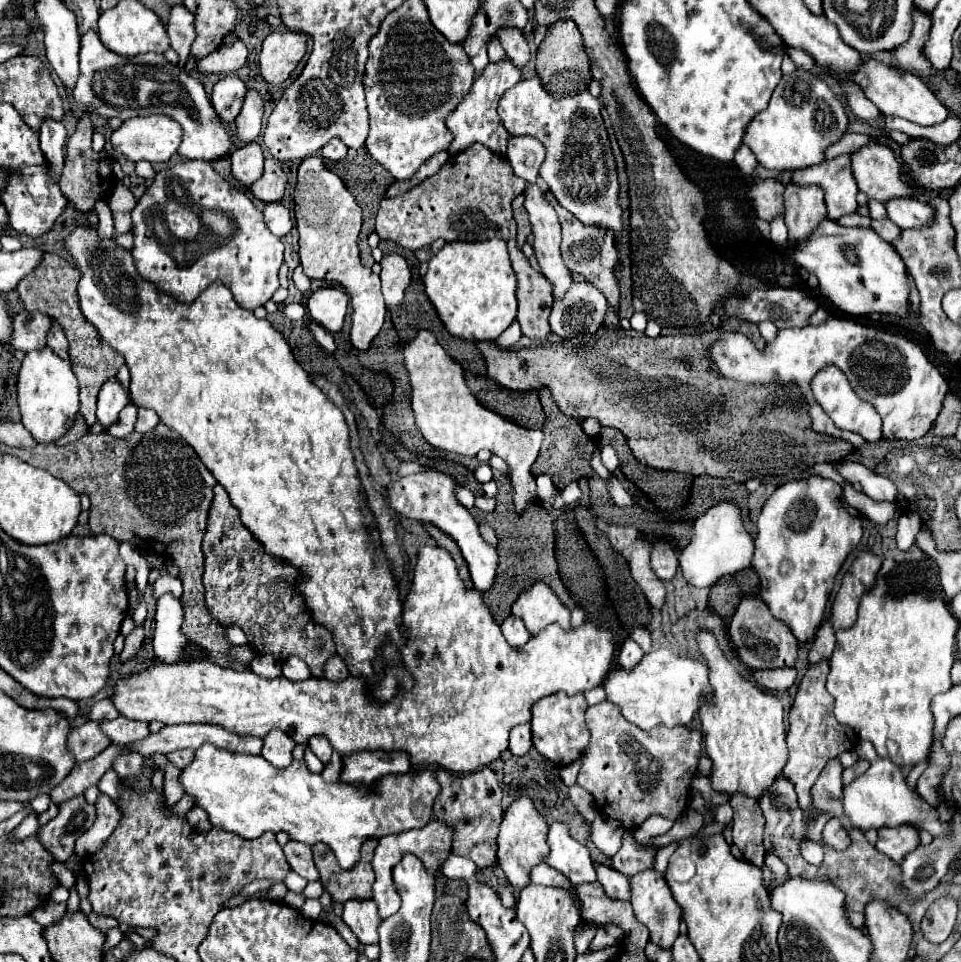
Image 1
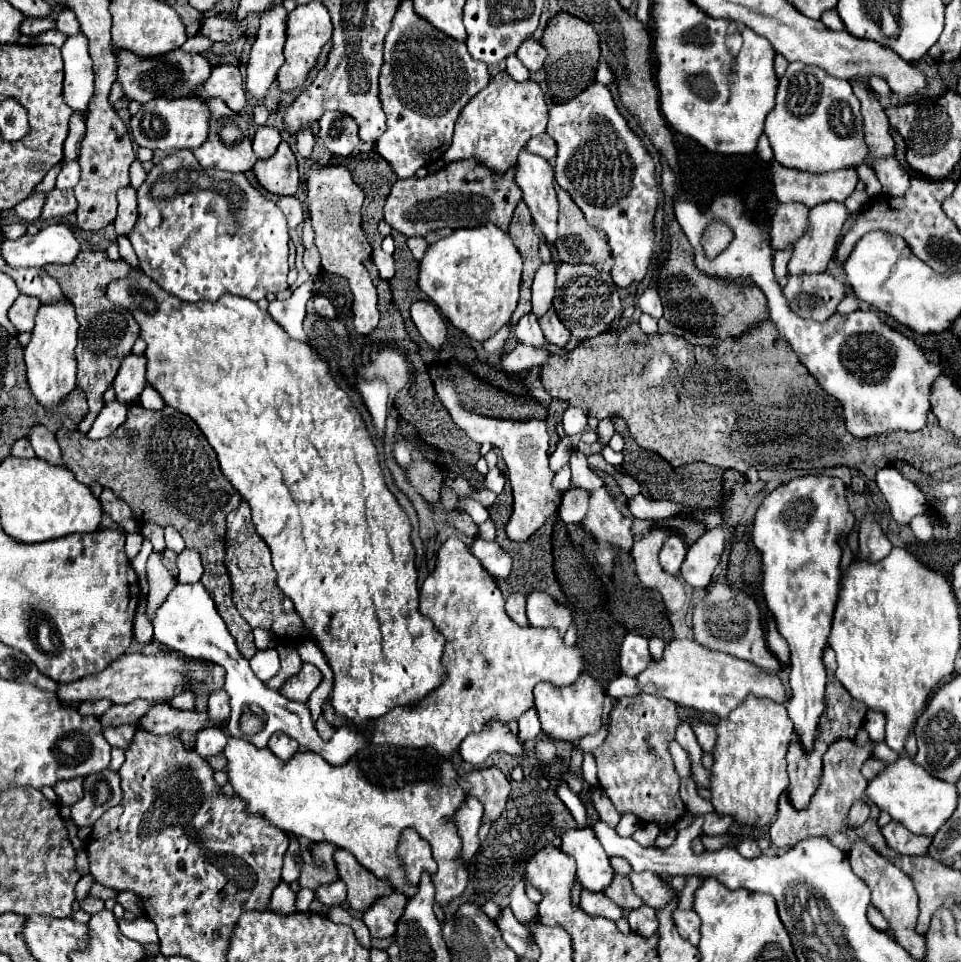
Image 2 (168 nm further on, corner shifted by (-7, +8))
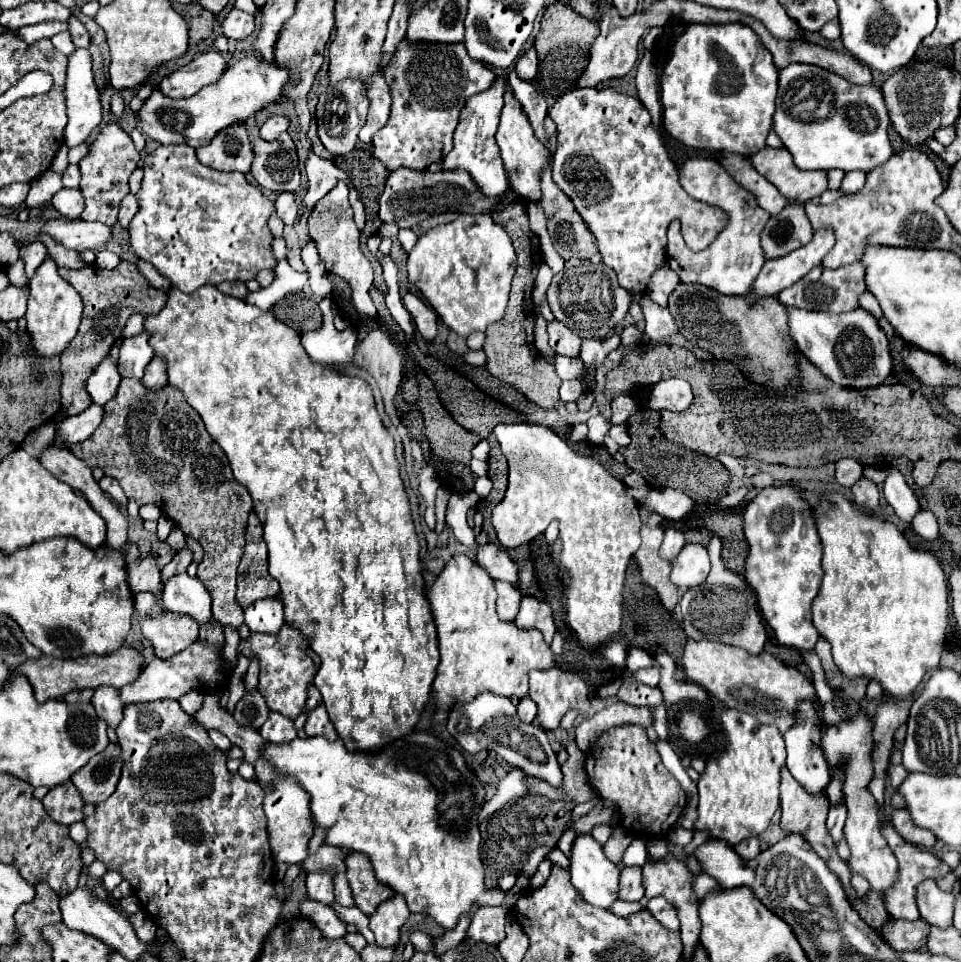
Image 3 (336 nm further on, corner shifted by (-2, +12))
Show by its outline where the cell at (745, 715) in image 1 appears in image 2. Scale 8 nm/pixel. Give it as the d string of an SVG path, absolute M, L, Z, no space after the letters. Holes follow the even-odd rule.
M748 695L740 707L732 709L726 719L720 719L716 725L716 745L714 745L714 765L712 765L712 805L716 813L720 815L732 815L736 823L762 827L768 825L776 813L778 797L788 787L788 775L786 775L786 751L788 743L794 735L794 725L788 717L788 711L782 703L768 701L768 699L756 699Z

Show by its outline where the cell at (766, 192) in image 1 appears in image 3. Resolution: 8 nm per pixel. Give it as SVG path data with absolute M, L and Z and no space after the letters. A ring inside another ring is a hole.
M791 205L783 211L783 215L771 217L761 235L761 245L767 259L783 257L803 245L807 245L813 237L811 223L801 205Z

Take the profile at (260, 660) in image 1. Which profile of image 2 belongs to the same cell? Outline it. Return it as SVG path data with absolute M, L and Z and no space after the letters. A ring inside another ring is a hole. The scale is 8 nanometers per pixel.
M262 649L250 659L250 667L260 681L270 681L280 671L280 655L276 649Z

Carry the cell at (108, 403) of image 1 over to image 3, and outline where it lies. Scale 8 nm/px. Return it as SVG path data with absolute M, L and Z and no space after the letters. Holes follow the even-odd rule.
M147 331L129 337L121 343L119 347L119 373L121 377L143 377L143 371L147 363L153 359L155 351L149 345L149 335Z

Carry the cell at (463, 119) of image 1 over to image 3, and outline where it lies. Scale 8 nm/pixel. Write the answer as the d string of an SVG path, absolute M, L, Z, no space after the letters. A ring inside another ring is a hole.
M499 77L491 89L473 95L465 109L461 111L459 117L459 125L455 129L455 145L449 151L449 155L443 159L443 169L451 171L451 169L465 169L475 185L479 185L479 191L487 197L499 197L507 191L509 181L505 177L505 169L503 169L503 161L501 161L501 153L499 153L499 145L495 141L495 129L499 125L499 115L501 115L501 107L503 107L503 91L505 91L505 81Z

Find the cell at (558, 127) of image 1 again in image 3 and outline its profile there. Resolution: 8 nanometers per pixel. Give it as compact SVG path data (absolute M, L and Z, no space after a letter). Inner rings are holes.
M611 87L573 89L549 109L549 117L557 123L557 151L551 157L553 181L569 195L575 209L597 239L603 263L617 273L619 285L633 293L643 293L651 275L667 261L667 227L673 219L681 223L683 239L693 251L701 251L713 243L725 225L725 215L691 199L679 185L677 169L663 145L661 129L653 125L647 107L629 95L621 95Z

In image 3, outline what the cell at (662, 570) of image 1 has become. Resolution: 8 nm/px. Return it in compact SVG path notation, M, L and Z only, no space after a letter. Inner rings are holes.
M671 527L671 529L665 531L665 539L663 539L663 545L661 545L659 555L663 555L665 559L673 561L683 547L685 547L685 537L683 537L683 533Z

